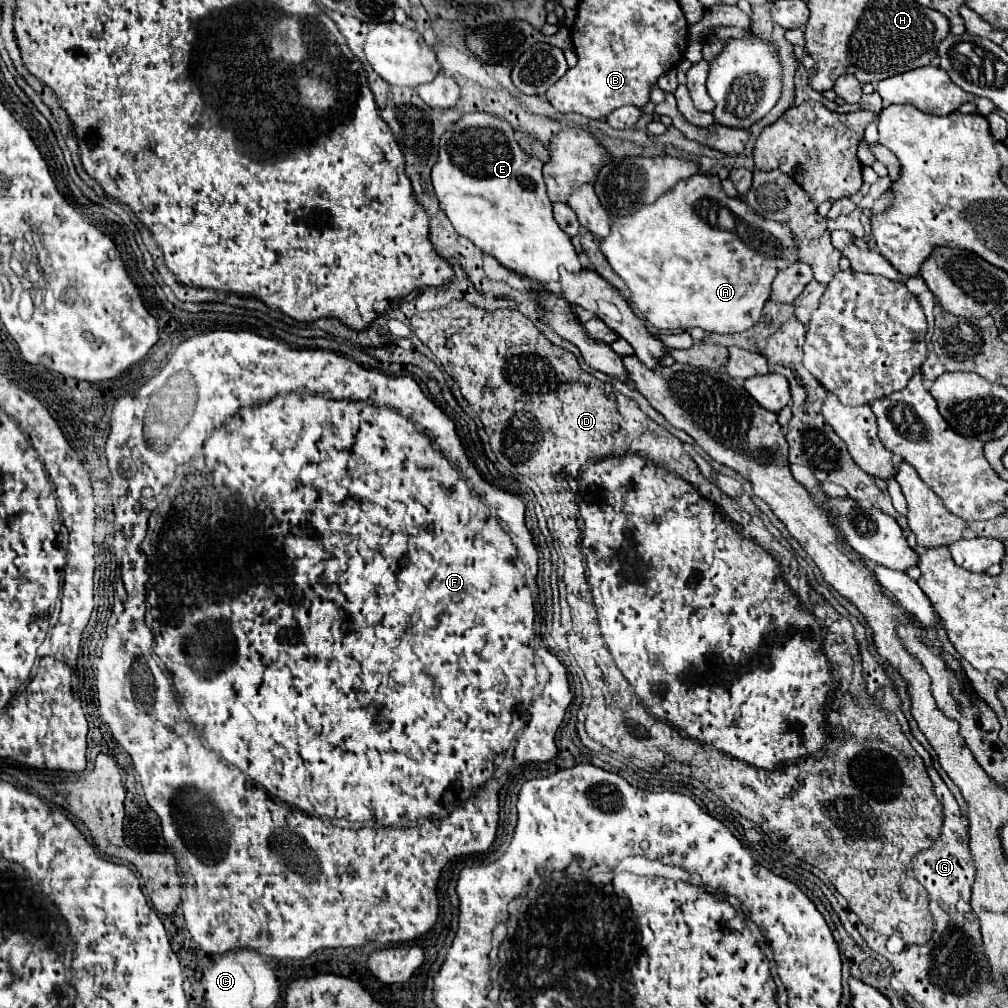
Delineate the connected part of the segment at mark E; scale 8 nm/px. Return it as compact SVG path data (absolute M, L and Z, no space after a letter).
M476 110L464 114L458 122L454 122L440 138L438 160L432 168L432 186L440 208L450 218L454 230L460 236L468 238L482 252L494 256L502 266L530 276L542 284L558 282L558 266L564 266L570 272L580 270L578 254L570 240L570 236L574 238L580 232L578 216L574 210L570 210L568 204L560 202L554 204L552 216L552 202L546 194L546 184L542 178L542 162L520 148L514 136L514 128L506 120Z

